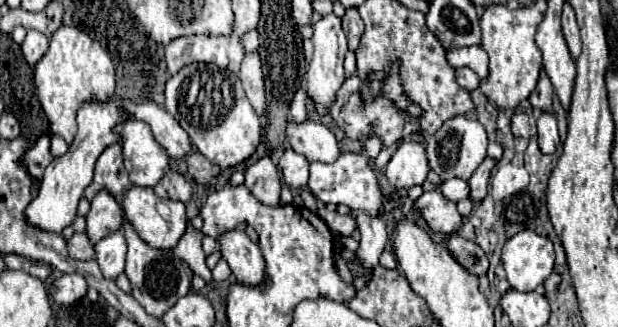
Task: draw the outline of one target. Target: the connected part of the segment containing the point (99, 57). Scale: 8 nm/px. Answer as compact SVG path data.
M61 25L51 35L49 51L35 65L35 89L51 131L71 143L77 133L75 115L79 105L93 97L103 101L115 93L115 67L109 53L95 39L77 27Z

